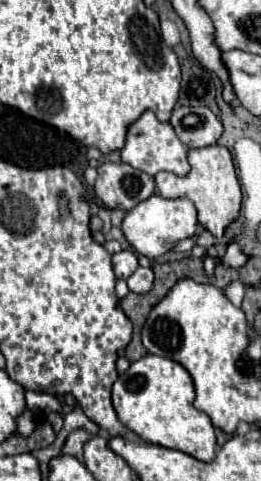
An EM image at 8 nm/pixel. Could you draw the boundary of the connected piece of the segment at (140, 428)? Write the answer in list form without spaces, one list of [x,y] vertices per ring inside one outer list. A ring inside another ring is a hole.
[[[147,354],[147,356],[139,358],[137,362],[133,362],[131,368],[127,372],[119,374],[117,382],[113,384],[113,406],[115,406],[119,420],[123,422],[123,426],[127,430],[131,430],[135,436],[139,436],[145,442],[181,450],[197,460],[211,462],[215,458],[215,450],[217,450],[215,428],[211,424],[211,418],[193,406],[193,400],[195,400],[195,388],[193,388],[193,380],[191,380],[189,372],[179,362],[175,362],[171,358],[155,356],[155,354]]]

